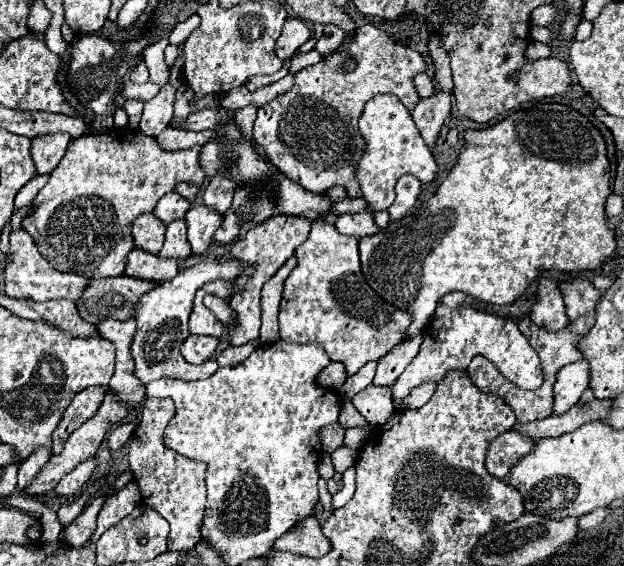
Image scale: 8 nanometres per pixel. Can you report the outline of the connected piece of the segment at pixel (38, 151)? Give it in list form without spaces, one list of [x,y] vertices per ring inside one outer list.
[[[55,133],[55,135],[41,135],[37,139],[33,139],[33,147],[31,147],[31,155],[37,167],[37,173],[51,173],[59,161],[65,155],[67,143],[69,143],[71,135],[67,133]]]

